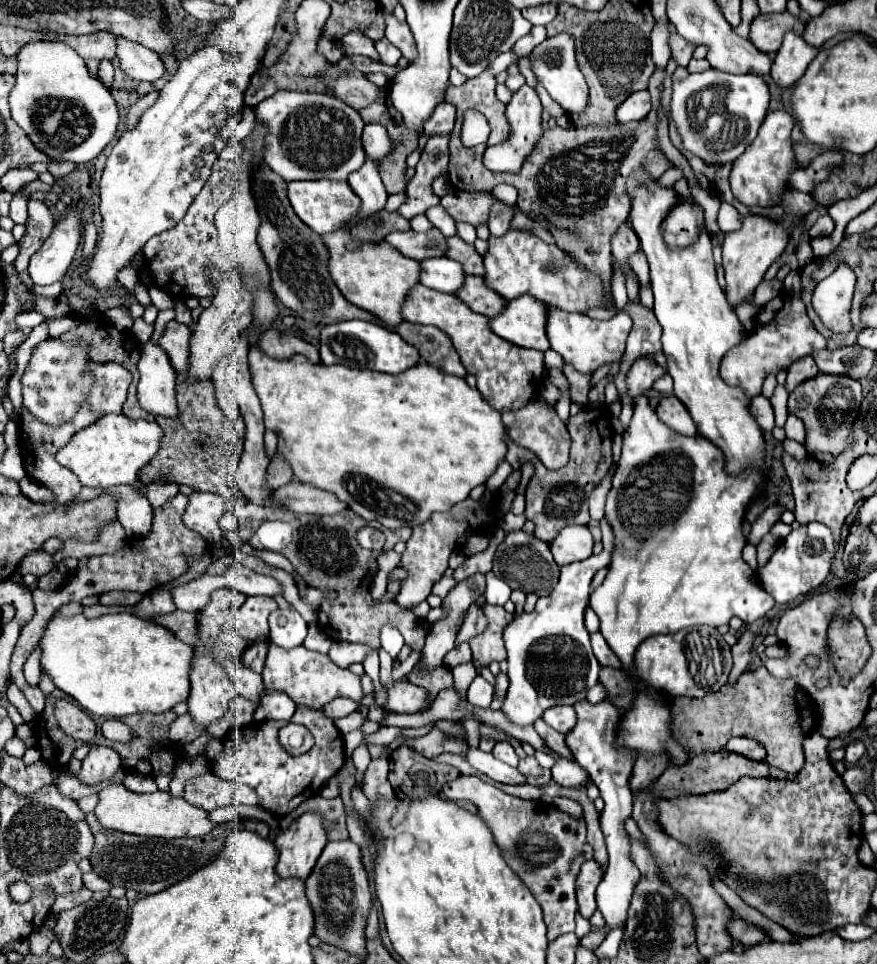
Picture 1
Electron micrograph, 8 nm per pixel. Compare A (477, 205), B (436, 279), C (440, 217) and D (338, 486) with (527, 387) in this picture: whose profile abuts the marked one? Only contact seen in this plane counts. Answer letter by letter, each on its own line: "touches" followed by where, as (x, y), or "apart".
A: apart
B: touches (436, 290)
C: apart
D: touches (487, 400)

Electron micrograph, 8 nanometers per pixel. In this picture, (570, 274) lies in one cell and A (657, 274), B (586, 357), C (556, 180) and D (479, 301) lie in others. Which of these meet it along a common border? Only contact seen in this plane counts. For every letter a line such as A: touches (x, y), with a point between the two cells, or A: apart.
A: apart
B: touches (566, 310)
C: touches (582, 266)
D: touches (493, 289)

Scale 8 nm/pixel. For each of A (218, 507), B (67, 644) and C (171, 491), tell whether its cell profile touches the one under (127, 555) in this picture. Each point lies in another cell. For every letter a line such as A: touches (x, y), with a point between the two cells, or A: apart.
A: touches (190, 528)
B: touches (44, 628)
C: touches (169, 501)

